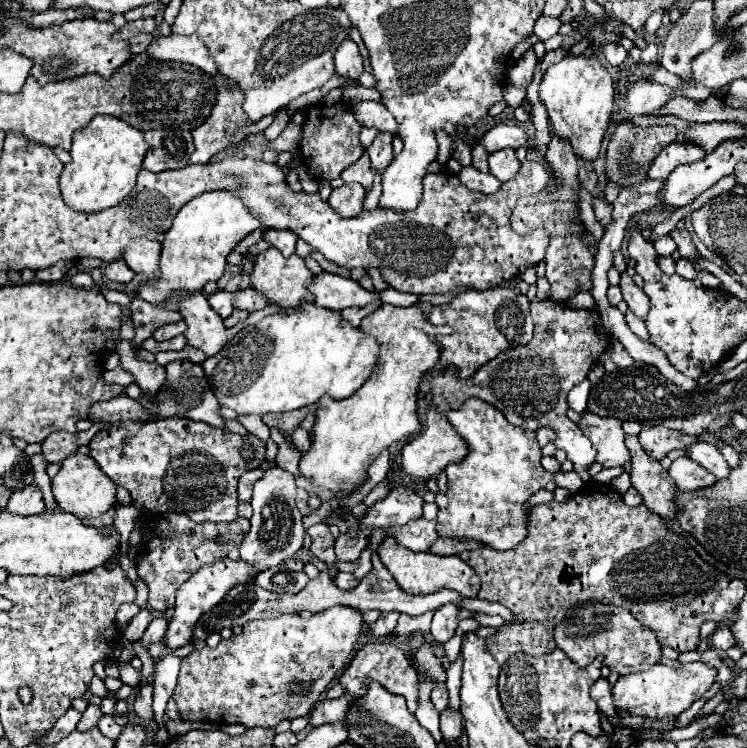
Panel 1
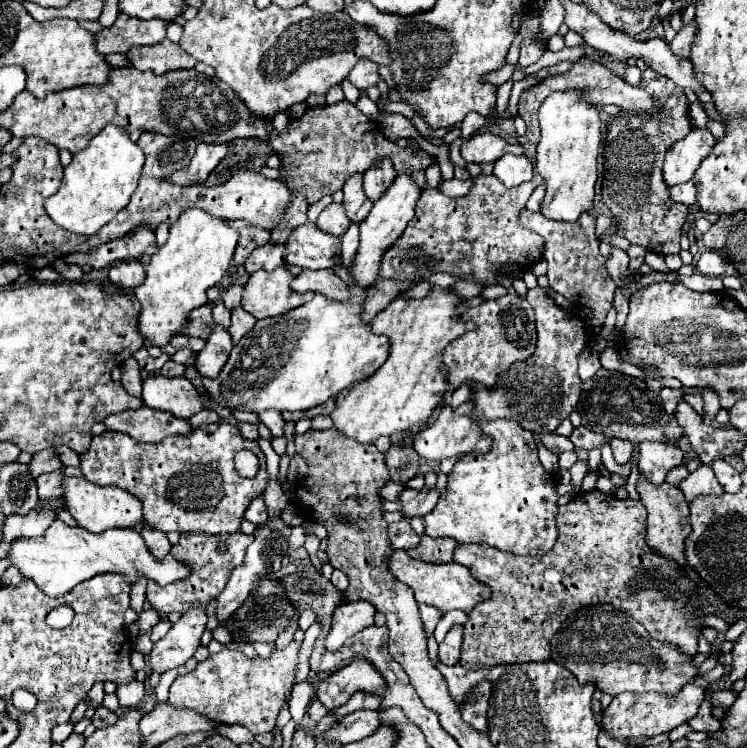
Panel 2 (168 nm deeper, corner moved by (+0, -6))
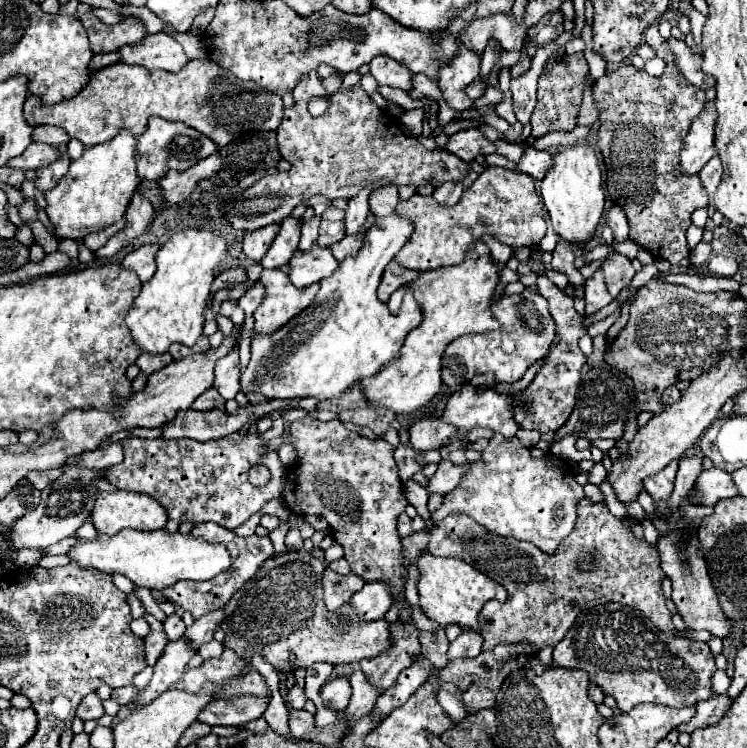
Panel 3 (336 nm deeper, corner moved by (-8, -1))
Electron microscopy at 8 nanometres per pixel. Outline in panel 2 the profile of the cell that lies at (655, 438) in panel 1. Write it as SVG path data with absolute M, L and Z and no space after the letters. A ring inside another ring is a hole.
M642 441L640 443L640 461L638 467L648 477L648 481L660 485L664 483L666 473L672 467L682 465L684 453L678 445L666 445L666 443L652 443Z

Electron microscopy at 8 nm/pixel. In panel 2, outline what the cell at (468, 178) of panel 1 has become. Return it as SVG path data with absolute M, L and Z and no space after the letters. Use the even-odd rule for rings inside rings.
M450 179L450 181L442 181L440 189L444 191L444 195L462 197L464 193L470 193L472 185L474 185L472 179Z

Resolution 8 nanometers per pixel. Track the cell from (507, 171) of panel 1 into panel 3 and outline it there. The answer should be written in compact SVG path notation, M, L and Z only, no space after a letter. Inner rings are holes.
M528 148L518 162L518 170L532 176L534 180L542 180L550 168L552 168L552 154L534 148Z

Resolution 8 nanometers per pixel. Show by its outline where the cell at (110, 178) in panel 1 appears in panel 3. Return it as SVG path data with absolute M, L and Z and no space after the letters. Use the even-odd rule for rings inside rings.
M126 130L110 142L86 148L78 160L70 162L68 174L60 178L56 188L44 192L46 214L58 238L84 238L122 220L128 202L138 188L134 148L136 138L126 134Z

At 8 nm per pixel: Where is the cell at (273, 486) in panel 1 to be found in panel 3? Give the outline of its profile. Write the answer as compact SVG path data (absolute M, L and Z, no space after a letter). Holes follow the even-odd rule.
M224 608L204 614L204 616L198 618L190 628L186 628L184 638L186 638L186 642L192 646L194 652L198 652L198 648L200 648L204 642L210 642L210 640L212 640L214 628L216 628L216 624L222 622L222 618L224 618Z

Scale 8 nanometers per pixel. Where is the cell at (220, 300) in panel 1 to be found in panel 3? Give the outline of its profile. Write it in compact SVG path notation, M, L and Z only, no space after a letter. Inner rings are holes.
M228 300L222 302L220 314L226 316L226 318L230 318L236 326L242 326L244 324L244 310L236 302L228 302Z

